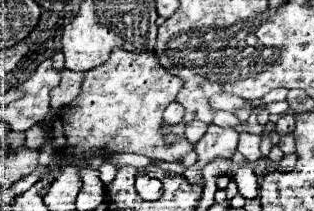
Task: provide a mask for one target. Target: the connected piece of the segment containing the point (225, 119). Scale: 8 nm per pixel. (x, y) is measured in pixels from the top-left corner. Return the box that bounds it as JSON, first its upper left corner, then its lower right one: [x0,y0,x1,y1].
[212,110,241,128]

